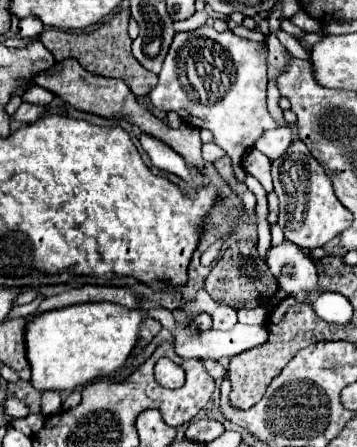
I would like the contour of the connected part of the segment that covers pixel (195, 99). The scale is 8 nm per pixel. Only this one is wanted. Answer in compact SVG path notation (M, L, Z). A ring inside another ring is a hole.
M202 26L202 28L196 28L196 30L190 30L190 32L178 32L172 40L172 46L164 58L164 64L162 64L162 70L158 74L158 86L148 94L152 106L168 112L168 110L174 110L180 114L180 118L194 126L194 128L208 128L212 130L214 134L214 142L224 148L232 160L232 170L234 170L234 178L238 182L244 182L246 174L242 170L242 156L244 152L254 146L256 138L260 138L266 130L272 130L272 128L278 128L278 122L270 116L268 108L266 108L266 84L268 84L268 78L266 78L266 44L264 42L252 42L252 40L246 40L246 38L240 38L236 36L234 32L216 32L212 26ZM202 46L206 46L206 52L204 54L212 54L212 78L206 80L206 82L212 82L210 88L206 88L206 94L198 94L190 82L186 80L186 60L188 56L194 56L198 60L198 54L202 54Z

